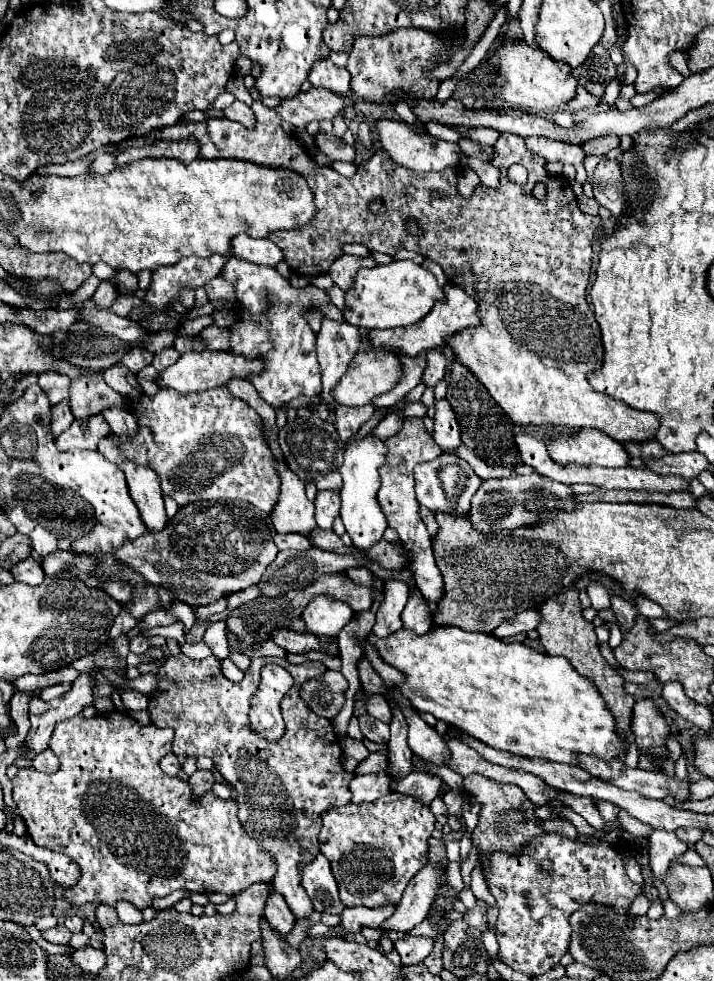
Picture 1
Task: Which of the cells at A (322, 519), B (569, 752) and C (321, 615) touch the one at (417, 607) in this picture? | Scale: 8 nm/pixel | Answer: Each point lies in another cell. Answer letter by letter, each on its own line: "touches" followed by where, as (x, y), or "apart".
A: apart
B: touches (415, 632)
C: apart

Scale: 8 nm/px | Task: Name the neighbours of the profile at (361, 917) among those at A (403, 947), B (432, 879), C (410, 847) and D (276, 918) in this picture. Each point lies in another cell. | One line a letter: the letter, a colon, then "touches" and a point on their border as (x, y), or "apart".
A: apart
B: touches (388, 917)
C: touches (370, 907)
D: apart

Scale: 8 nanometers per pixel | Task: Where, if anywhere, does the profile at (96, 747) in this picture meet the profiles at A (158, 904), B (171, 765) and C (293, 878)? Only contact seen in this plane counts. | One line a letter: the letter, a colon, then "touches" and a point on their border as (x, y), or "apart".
A: touches (168, 894)
B: touches (162, 769)
C: touches (255, 838)

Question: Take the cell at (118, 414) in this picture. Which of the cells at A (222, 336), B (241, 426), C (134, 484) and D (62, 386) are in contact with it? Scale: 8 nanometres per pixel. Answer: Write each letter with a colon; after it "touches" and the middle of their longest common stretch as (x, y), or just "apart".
A: apart
B: touches (134, 420)
C: apart
D: apart

